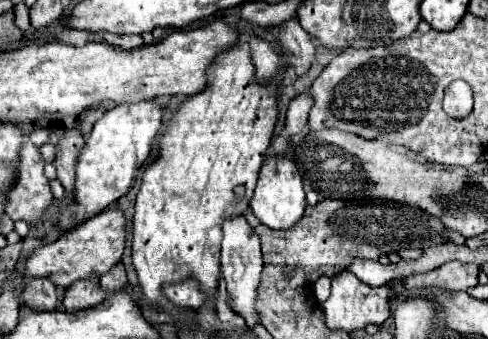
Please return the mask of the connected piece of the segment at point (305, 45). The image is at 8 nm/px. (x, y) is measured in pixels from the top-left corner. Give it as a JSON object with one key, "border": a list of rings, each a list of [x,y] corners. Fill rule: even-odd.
{"border":[[[294,19],[284,21],[278,27],[278,41],[292,51],[294,57],[294,71],[296,75],[304,75],[310,69],[314,59],[314,43],[306,31],[302,31],[300,23]]]}

